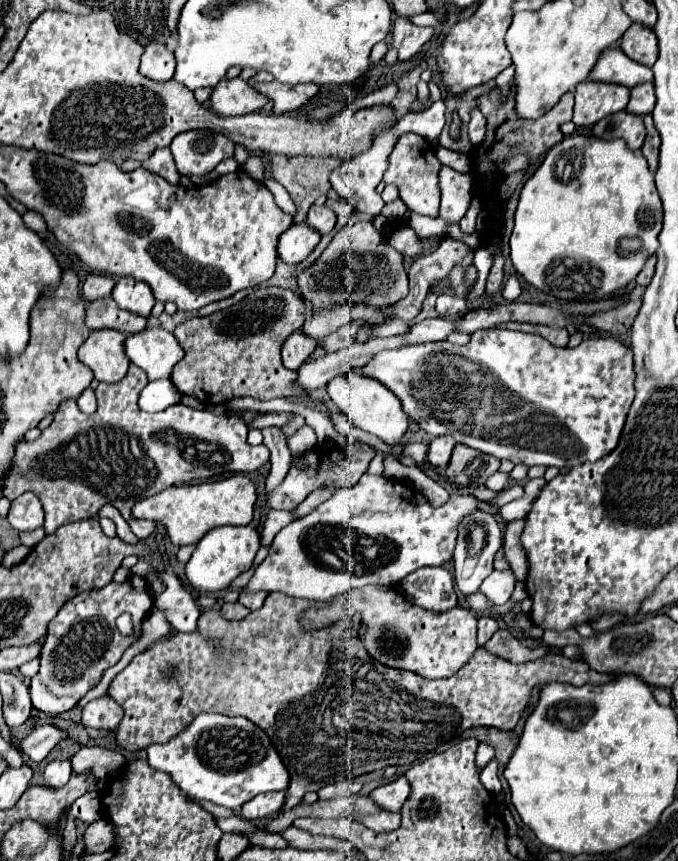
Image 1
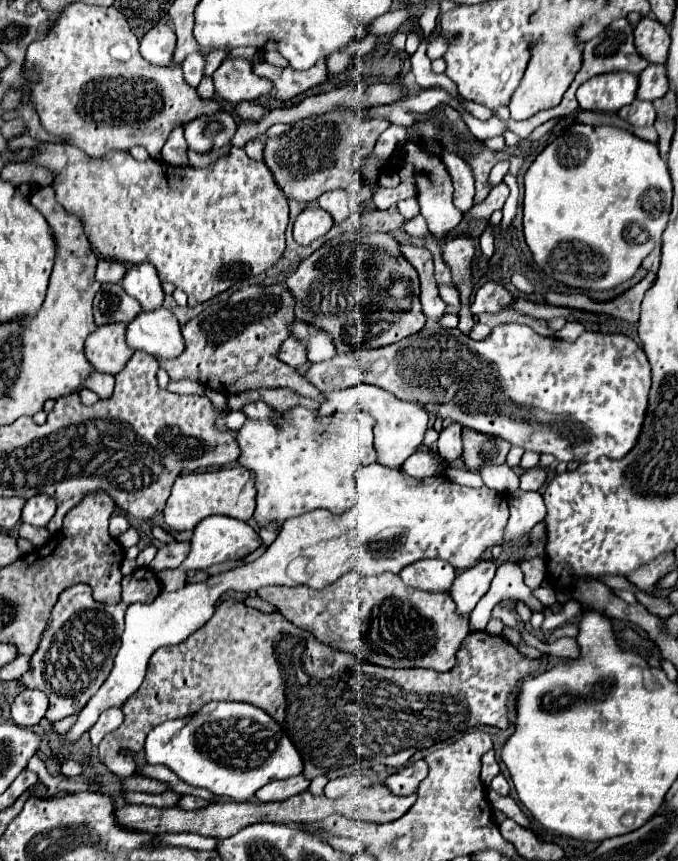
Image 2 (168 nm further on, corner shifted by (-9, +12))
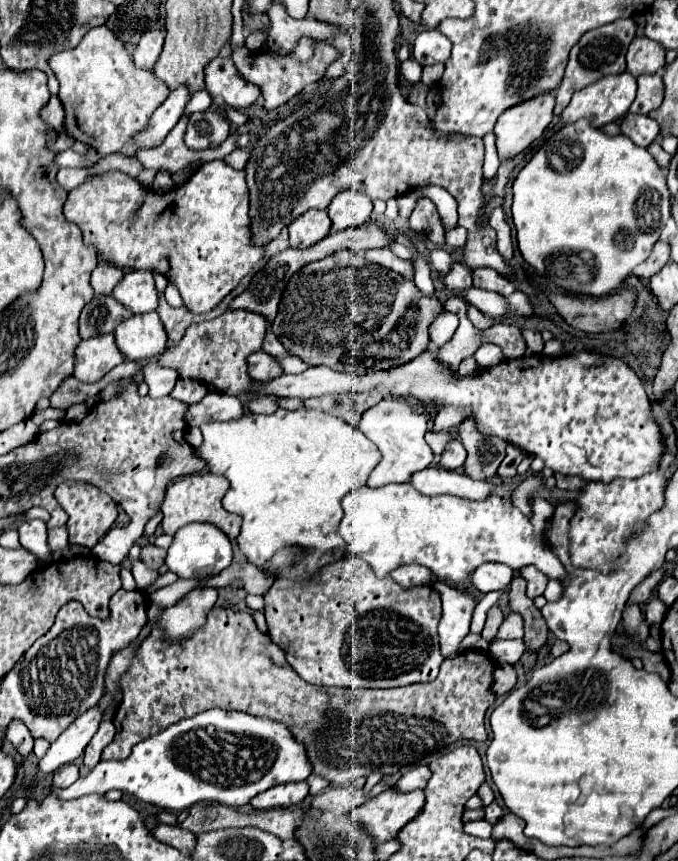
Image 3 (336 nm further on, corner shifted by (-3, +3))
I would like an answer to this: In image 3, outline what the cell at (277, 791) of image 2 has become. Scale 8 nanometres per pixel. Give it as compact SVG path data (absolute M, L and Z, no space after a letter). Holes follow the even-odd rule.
M288 782L278 784L266 792L260 792L250 800L252 808L256 810L272 810L272 808L290 808L302 804L302 800L308 796L308 784L306 782Z

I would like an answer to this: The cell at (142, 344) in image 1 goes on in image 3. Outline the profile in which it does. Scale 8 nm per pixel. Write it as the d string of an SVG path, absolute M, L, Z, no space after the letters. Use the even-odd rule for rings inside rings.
M156 312L136 314L124 320L116 332L116 344L128 360L148 360L166 350L168 334Z

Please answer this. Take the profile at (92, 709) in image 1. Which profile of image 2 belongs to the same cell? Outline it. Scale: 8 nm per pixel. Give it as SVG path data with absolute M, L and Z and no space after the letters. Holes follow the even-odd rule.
M118 707L106 709L106 711L100 715L100 719L96 721L96 725L90 729L92 745L98 745L98 743L102 741L102 737L108 735L110 731L118 729L122 721L124 721L124 713L122 713L122 709L118 709Z

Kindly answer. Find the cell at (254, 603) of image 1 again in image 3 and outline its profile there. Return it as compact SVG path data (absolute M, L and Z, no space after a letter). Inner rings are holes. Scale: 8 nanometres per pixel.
M348 556L344 560L332 562L332 564L324 566L324 568L320 568L316 572L316 576L308 578L308 580L296 582L296 580L280 578L264 594L264 600L266 600L264 614L266 614L270 638L280 648L286 648L286 656L290 660L290 666L310 684L318 684L318 686L346 686L346 688L396 688L396 686L408 686L408 684L416 684L416 682L434 680L438 676L440 664L444 662L444 656L442 656L440 644L438 644L438 622L440 622L440 596L438 596L438 592L434 592L434 588L412 588L412 590L398 588L398 584L394 584L394 580L390 576L386 576L382 580L376 578L372 568L364 560L358 560L356 556L352 556L352 558Z

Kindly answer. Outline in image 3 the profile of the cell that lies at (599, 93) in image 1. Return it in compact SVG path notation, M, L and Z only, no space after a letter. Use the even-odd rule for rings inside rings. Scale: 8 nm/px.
M630 72L618 74L618 76L604 76L598 82L574 92L570 104L562 112L562 120L564 120L564 124L574 124L576 120L586 118L592 126L600 128L602 124L620 120L628 112L630 104L634 102L634 96L636 96L636 78Z

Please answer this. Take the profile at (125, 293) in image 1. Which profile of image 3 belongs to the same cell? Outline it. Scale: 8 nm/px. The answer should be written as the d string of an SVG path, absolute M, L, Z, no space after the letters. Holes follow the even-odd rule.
M126 272L118 288L114 288L112 296L130 308L134 314L146 314L158 308L158 296L154 288L152 272Z

